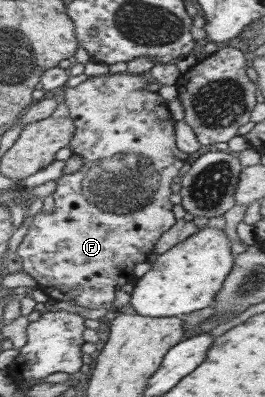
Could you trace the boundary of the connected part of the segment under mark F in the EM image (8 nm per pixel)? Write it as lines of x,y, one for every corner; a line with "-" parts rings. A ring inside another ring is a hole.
127,71
120,73
106,73
97,76
90,76
85,81
75,87
64,85
63,102
68,107
68,116
72,119
74,133
68,146
72,154
81,157
83,165
78,170
72,170
72,173
64,173
56,180
53,198
53,208
50,212
37,212
27,228
26,234
16,248
16,254
22,260
22,271
30,275
37,282
37,286
50,299
57,302
72,302
84,308
100,310
100,308
109,307
114,300
115,290
119,290
126,282
130,282
130,273
135,264
146,261
146,257
151,253
158,237
175,223
172,215
172,203
168,199
174,190
172,178
178,174
178,169
187,162
189,154
176,148
174,135
174,121
166,107
166,102
158,95
158,92
150,92
144,88
146,83
150,83
142,75
131,74

